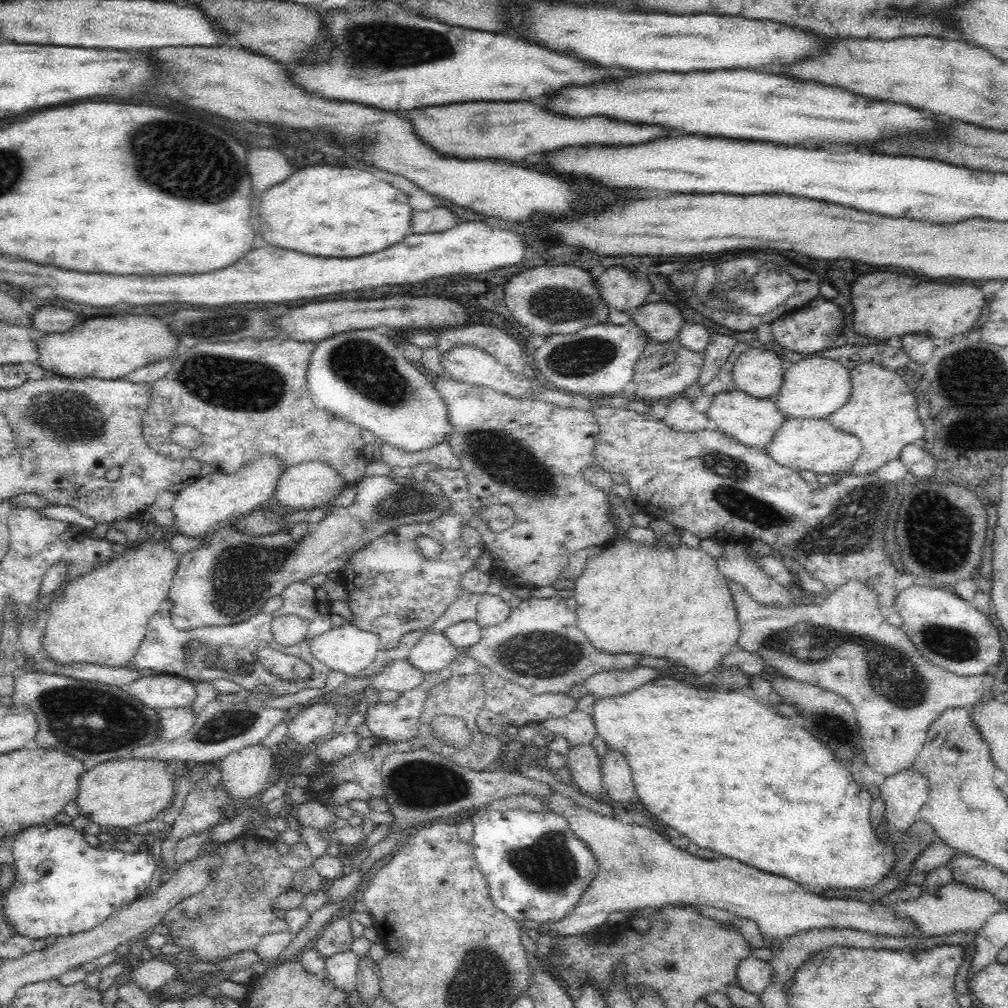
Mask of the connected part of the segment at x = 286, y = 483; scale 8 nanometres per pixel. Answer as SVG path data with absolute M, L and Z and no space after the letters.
M320 460L310 461L297 464L296 466L289 466L284 474L280 474L278 486L274 490L271 501L276 503L276 505L280 505L282 509L286 509L288 512L326 507L331 505L335 496L338 496L344 488L354 485L354 482L344 481L344 477L334 467L330 467L328 463Z

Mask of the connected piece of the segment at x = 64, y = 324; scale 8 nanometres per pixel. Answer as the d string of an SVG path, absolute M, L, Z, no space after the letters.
M55 305L39 306L32 316L32 328L45 333L71 330L78 322L78 314Z

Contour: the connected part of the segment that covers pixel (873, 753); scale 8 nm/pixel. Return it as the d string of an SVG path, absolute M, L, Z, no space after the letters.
M728 579L732 592L740 635L736 648L760 655L766 665L794 680L813 684L842 695L854 707L858 730L862 732L862 748L866 764L878 774L890 776L912 766L919 750L926 742L930 724L947 708L966 707L984 699L984 675L958 676L942 666L925 660L904 629L886 621L886 612L878 607L874 588L856 579L827 593L822 604L768 605L756 603L741 584Z

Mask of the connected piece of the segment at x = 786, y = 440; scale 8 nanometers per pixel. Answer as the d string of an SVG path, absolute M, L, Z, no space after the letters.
M787 418L776 430L772 442L764 448L772 460L797 471L812 470L817 474L840 476L850 473L852 464L862 454L862 443L856 435L842 431L832 425L829 418L792 419Z

